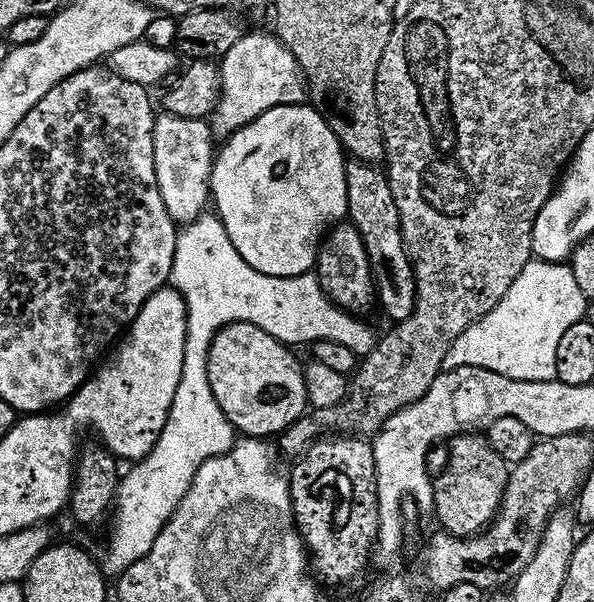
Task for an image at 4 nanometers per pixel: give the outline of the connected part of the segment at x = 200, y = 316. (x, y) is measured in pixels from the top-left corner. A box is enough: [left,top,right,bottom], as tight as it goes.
[103,214,379,578]

